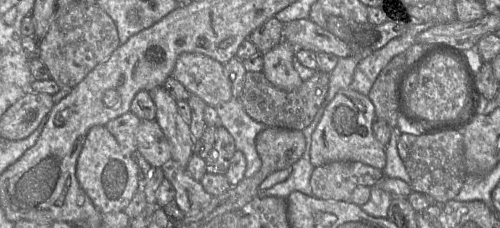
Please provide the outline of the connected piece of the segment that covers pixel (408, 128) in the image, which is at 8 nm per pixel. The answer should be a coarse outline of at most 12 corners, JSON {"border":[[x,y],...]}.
{"border":[[415,43],[383,68],[368,94],[376,118],[401,133],[418,135],[397,111],[400,74],[428,51]]}

